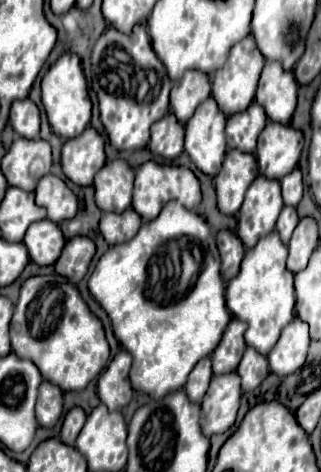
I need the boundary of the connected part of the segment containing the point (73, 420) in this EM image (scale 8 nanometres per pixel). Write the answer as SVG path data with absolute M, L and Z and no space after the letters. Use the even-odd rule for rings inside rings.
M74 406L74 408L68 410L68 414L64 416L64 422L62 422L62 430L60 430L60 438L62 438L64 444L74 446L76 436L84 426L84 420L86 420L86 414L84 414L82 408Z

